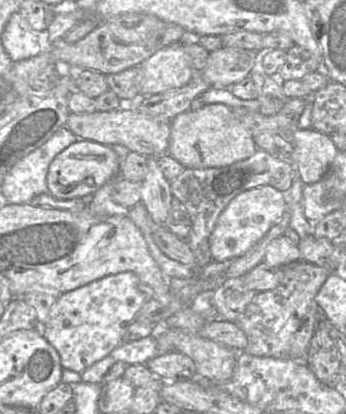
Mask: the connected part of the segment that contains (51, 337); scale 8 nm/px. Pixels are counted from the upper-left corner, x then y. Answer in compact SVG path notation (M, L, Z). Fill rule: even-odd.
M126 271L60 294L51 305L47 320L40 326L44 338L58 352L64 369L80 374L122 342L127 328L148 300L147 295L139 290L139 282L134 272Z

